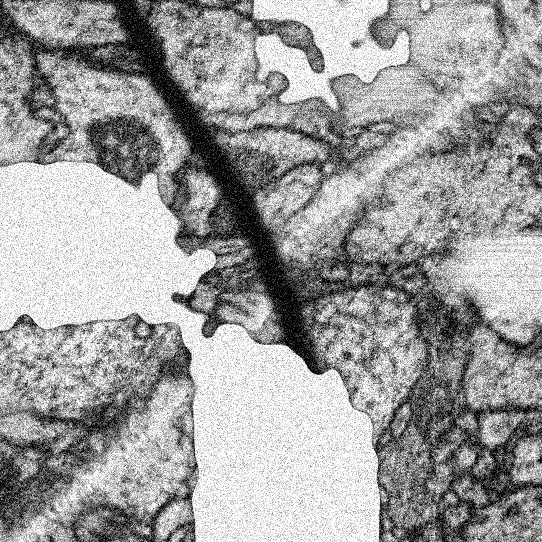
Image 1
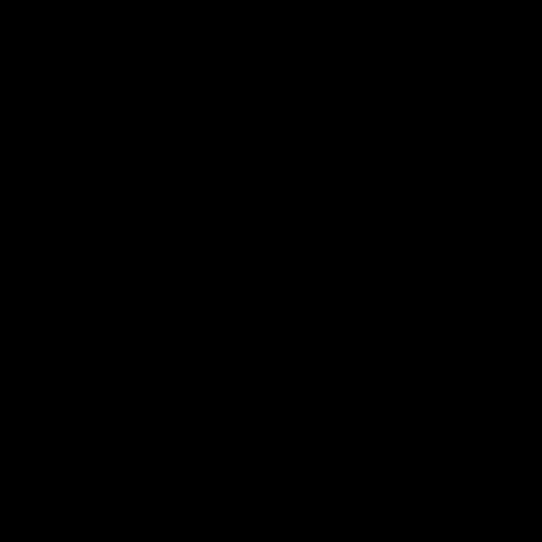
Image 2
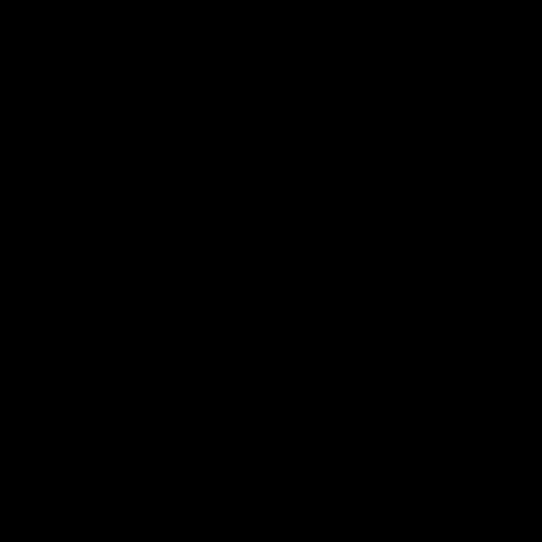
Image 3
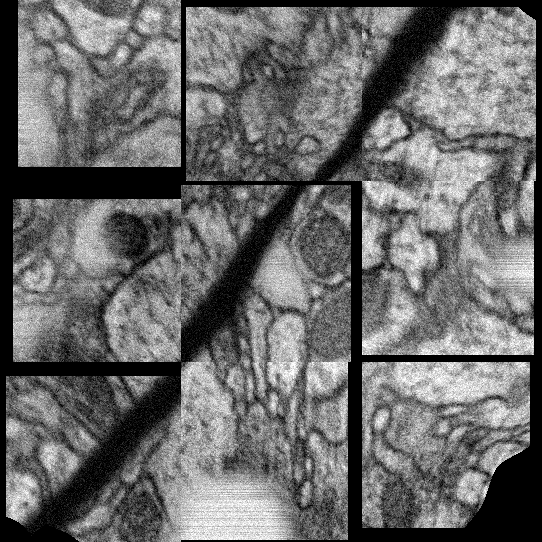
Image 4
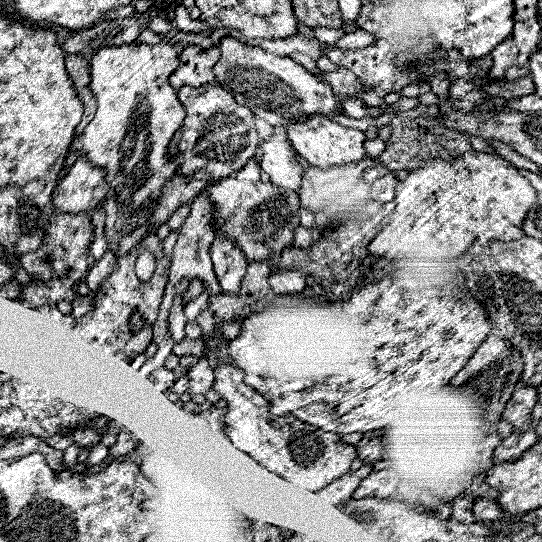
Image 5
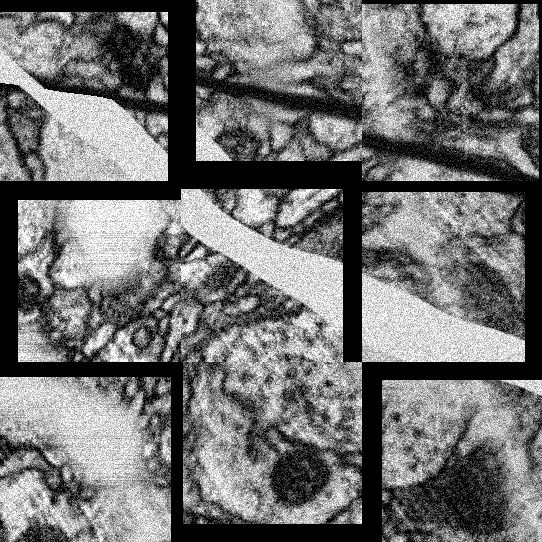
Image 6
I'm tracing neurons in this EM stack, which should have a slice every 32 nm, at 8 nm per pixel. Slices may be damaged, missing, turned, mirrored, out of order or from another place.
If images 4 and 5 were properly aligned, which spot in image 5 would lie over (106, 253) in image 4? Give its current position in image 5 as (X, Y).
(327, 453)

